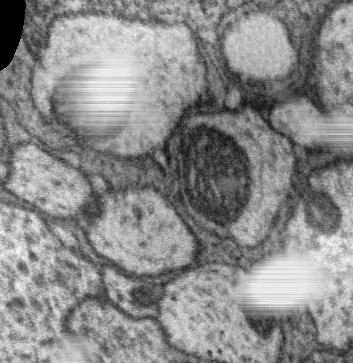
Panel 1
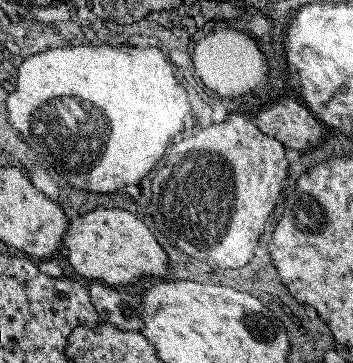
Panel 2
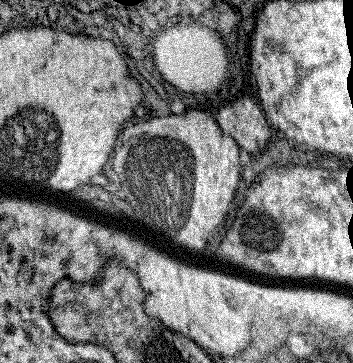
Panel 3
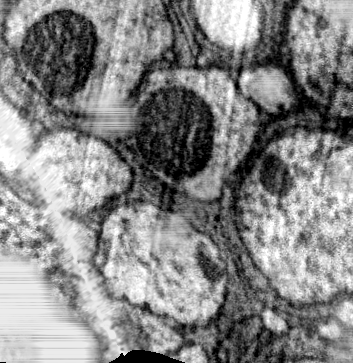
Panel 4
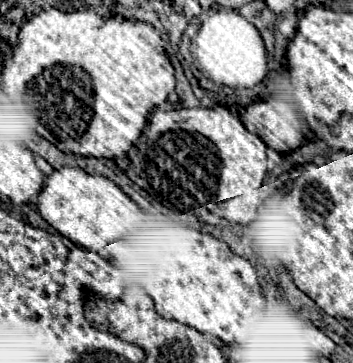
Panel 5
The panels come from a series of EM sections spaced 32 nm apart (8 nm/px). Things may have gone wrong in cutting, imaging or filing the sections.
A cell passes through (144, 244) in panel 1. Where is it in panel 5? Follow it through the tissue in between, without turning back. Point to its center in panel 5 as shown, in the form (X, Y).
(84, 208)

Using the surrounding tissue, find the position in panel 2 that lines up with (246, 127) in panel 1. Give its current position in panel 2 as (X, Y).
(235, 136)

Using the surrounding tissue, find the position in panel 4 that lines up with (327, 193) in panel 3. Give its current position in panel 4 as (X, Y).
(340, 155)

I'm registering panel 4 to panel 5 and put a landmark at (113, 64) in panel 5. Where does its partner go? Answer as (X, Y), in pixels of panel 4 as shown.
(114, 17)

